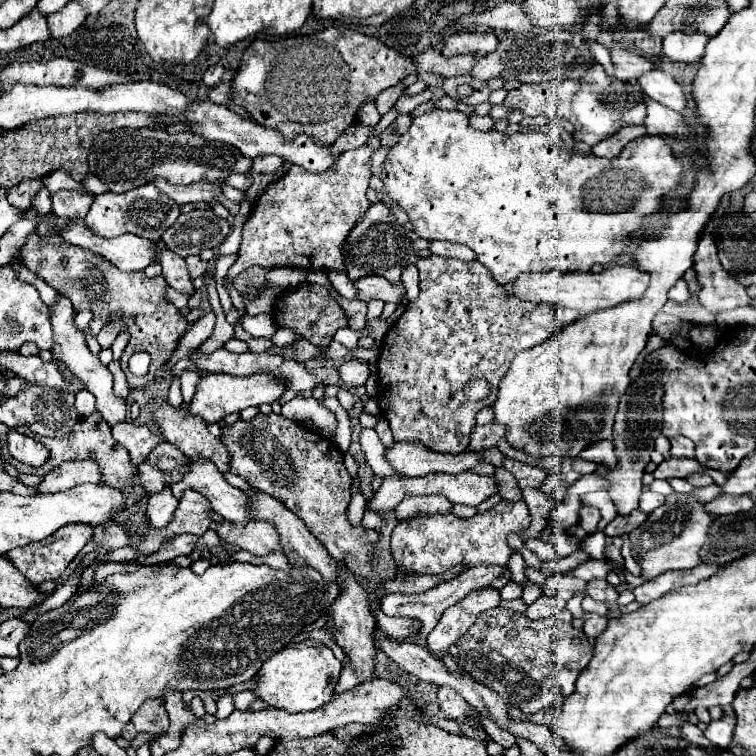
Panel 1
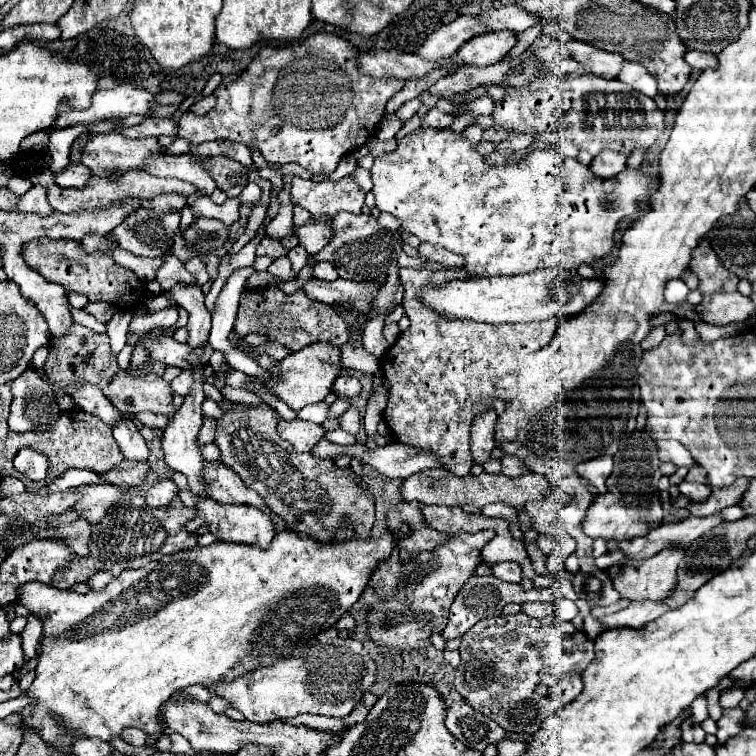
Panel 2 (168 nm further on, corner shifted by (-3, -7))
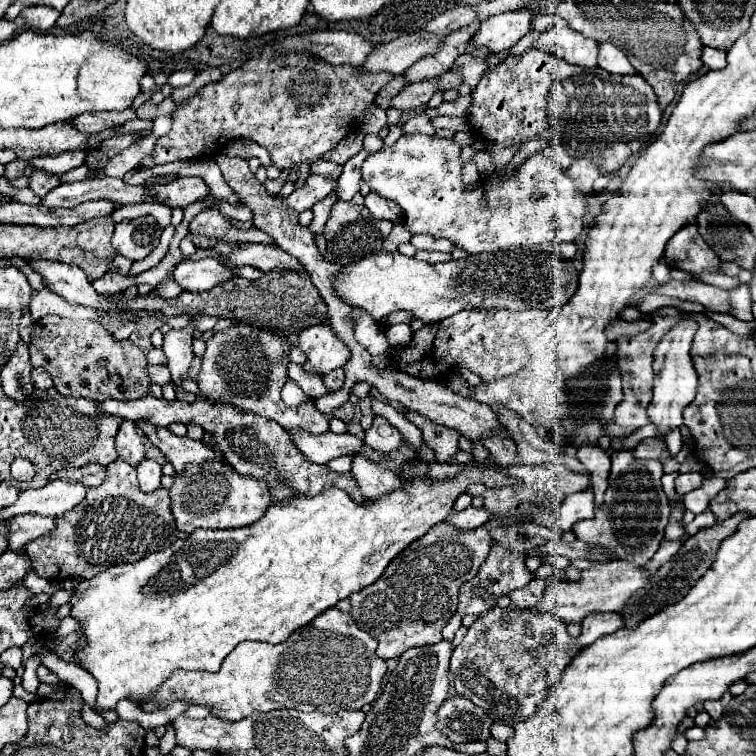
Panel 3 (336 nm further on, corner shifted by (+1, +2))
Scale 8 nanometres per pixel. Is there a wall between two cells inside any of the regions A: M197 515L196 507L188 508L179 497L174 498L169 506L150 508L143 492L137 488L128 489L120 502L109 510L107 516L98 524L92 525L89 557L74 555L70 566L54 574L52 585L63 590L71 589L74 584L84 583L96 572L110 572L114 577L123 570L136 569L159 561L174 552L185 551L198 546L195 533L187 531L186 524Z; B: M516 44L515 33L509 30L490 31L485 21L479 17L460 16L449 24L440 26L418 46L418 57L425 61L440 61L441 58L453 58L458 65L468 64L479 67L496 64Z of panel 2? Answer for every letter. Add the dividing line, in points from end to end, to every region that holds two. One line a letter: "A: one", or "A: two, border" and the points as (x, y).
A: one
B: two, border (489, 32), (469, 39), (453, 57)

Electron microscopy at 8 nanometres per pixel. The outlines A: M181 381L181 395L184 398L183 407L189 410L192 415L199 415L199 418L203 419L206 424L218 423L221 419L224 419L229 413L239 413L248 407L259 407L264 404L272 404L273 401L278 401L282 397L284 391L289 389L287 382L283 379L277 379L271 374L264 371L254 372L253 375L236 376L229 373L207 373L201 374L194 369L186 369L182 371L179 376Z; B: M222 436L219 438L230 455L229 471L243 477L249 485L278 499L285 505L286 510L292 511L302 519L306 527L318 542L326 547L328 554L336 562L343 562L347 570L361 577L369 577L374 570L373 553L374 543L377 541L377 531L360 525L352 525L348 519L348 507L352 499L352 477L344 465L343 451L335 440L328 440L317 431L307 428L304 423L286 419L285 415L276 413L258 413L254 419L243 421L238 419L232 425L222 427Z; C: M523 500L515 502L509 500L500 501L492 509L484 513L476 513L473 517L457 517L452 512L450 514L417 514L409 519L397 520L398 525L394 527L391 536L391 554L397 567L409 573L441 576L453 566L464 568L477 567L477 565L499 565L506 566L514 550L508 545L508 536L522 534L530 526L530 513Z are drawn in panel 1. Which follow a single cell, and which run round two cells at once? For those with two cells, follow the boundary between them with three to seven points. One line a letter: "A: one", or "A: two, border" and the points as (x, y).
A: two, border (201, 374), (194, 394), (186, 405), (187, 407)
B: one
C: one

